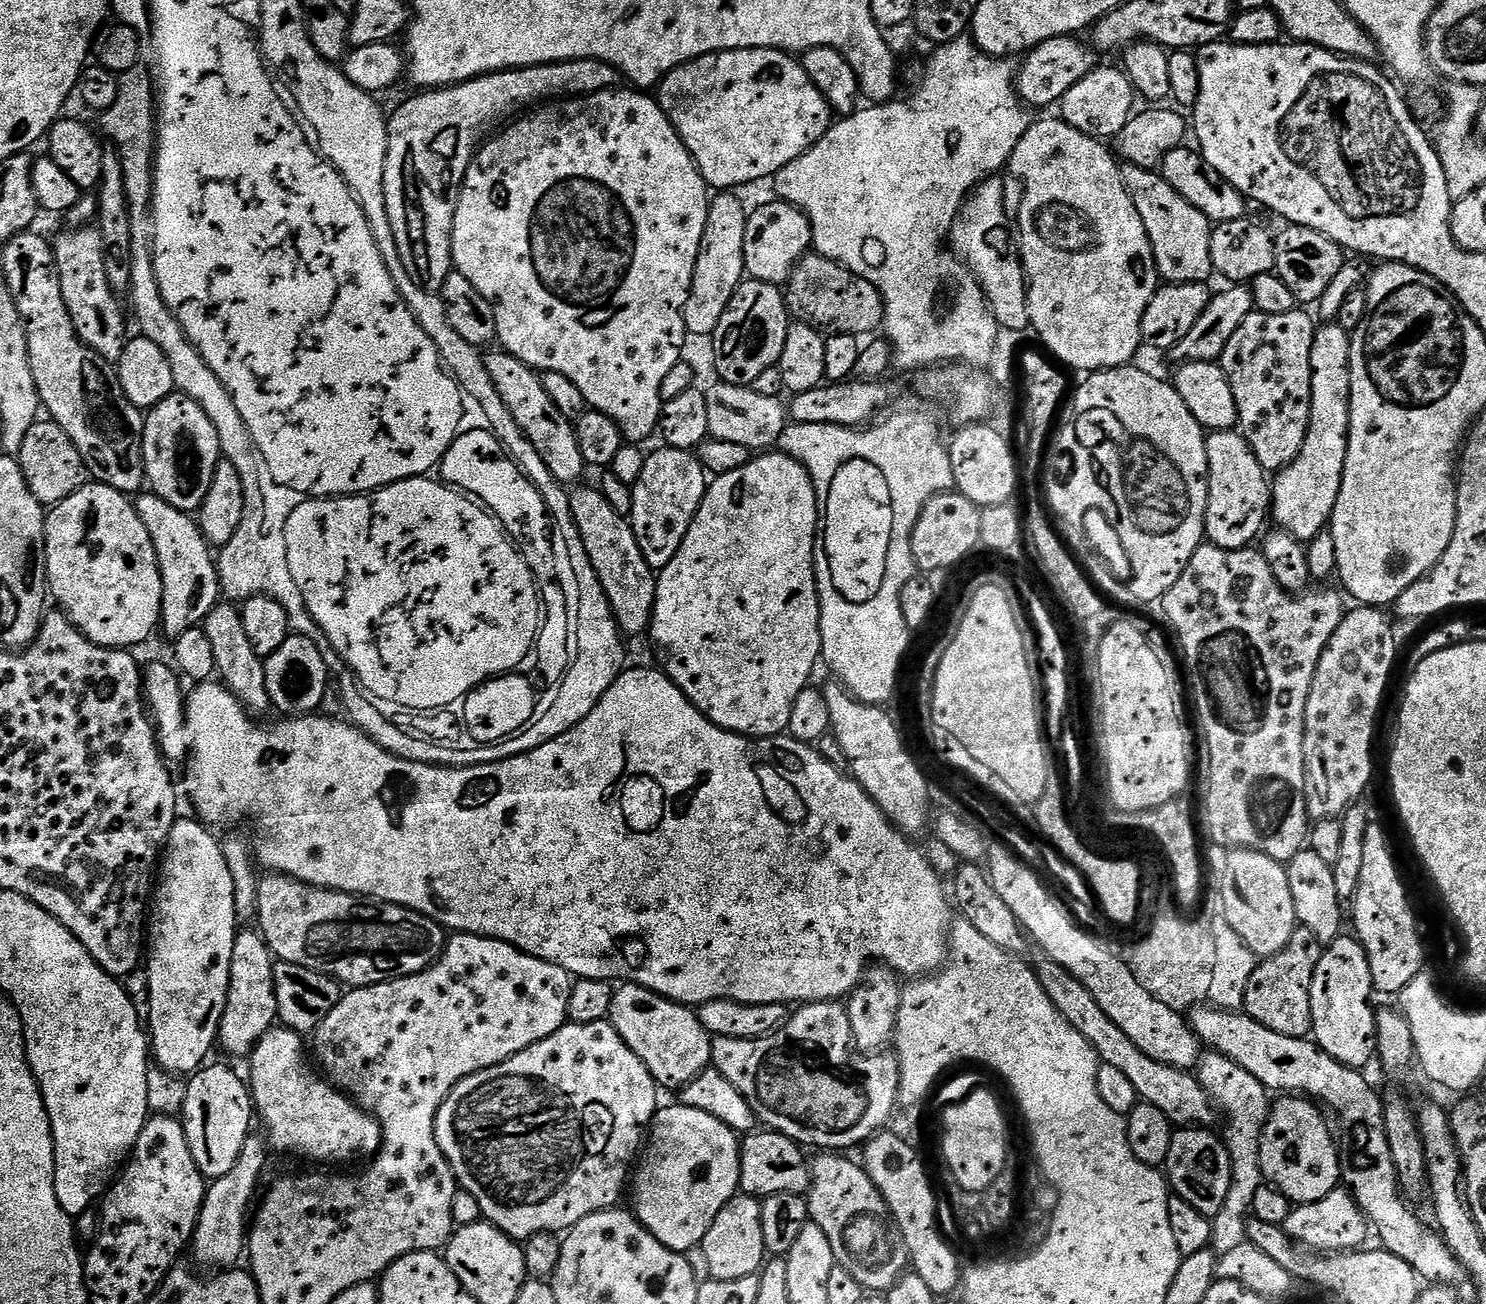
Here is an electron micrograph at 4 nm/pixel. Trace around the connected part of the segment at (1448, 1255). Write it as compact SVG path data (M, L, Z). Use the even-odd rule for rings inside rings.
M1208 1004L1196 1005L1193 1009L1189 1011L1188 1021L1191 1027L1195 1030L1195 1034L1201 1040L1203 1045L1206 1045L1213 1052L1220 1052L1226 1058L1230 1058L1230 1062L1234 1062L1242 1070L1248 1071L1249 1074L1254 1074L1254 1078L1258 1078L1258 1082L1262 1082L1262 1086L1267 1088L1269 1093L1272 1094L1295 1094L1300 1098L1307 1098L1317 1105L1326 1107L1332 1111L1332 1116L1330 1120L1330 1131L1335 1140L1336 1154L1340 1158L1340 1179L1346 1185L1349 1192L1352 1193L1353 1198L1356 1200L1356 1205L1360 1207L1360 1211L1364 1213L1368 1218L1368 1223L1374 1229L1375 1235L1376 1232L1380 1235L1380 1240L1382 1243L1383 1251L1394 1254L1398 1258L1402 1258L1402 1262L1406 1262L1409 1266L1414 1269L1417 1277L1421 1281L1427 1282L1432 1286L1456 1286L1456 1283L1459 1282L1460 1276L1462 1280L1462 1269L1458 1258L1454 1255L1453 1252L1448 1248L1448 1243L1443 1238L1443 1235L1435 1227L1427 1228L1410 1209L1404 1205L1405 1197L1400 1191L1399 1184L1396 1183L1396 1171L1394 1170L1394 1158L1390 1158L1390 1142L1386 1142L1386 1130L1384 1129L1384 1100L1382 1096L1379 1096L1378 1093L1372 1089L1372 1084L1370 1081L1364 1077L1365 1073L1363 1071L1348 1068L1342 1062L1338 1062L1334 1058L1330 1058L1330 1054L1326 1054L1320 1048L1320 1045L1316 1043L1315 1039L1305 1038L1299 1036L1298 1038L1290 1038L1286 1034L1278 1034L1278 1030L1270 1030L1266 1026L1262 1026L1262 1022L1258 1022L1254 1018L1250 1018L1247 1014L1240 1010L1225 1010Z

